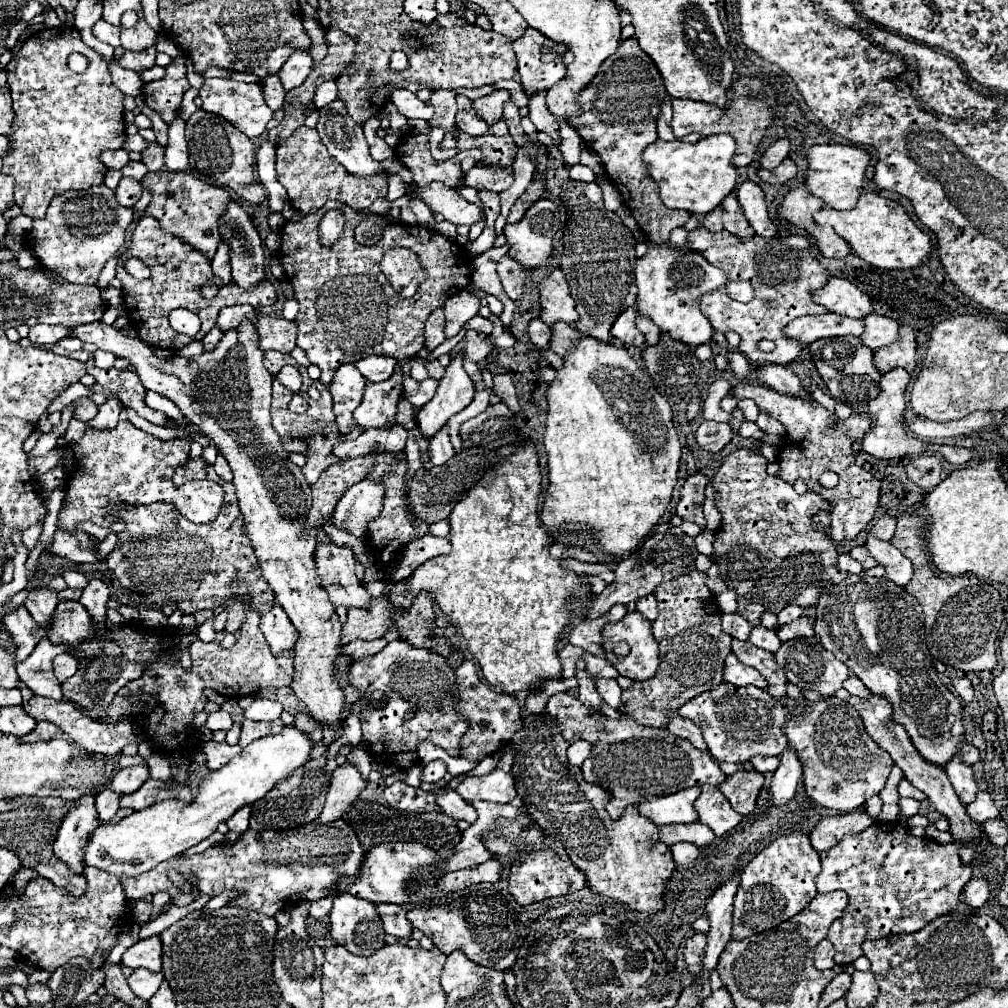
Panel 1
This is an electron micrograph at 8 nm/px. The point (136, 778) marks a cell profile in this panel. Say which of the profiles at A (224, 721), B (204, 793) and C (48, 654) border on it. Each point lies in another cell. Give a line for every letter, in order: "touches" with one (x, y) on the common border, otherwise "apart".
A: apart
B: apart
C: apart

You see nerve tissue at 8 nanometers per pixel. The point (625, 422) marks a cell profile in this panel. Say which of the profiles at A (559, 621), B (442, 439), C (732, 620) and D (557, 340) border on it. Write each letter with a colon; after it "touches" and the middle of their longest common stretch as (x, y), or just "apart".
A: touches (540, 516)
B: apart
C: apart
D: touches (571, 345)

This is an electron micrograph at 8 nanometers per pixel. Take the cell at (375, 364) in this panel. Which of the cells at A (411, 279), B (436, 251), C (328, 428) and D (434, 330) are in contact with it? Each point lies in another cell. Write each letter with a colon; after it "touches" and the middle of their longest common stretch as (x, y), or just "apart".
A: apart
B: touches (377, 354)
C: apart
D: apart

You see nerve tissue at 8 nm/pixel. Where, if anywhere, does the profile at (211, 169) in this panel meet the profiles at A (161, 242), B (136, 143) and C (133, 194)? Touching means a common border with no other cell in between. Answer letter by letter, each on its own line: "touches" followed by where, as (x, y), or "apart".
A: apart
B: apart
C: apart

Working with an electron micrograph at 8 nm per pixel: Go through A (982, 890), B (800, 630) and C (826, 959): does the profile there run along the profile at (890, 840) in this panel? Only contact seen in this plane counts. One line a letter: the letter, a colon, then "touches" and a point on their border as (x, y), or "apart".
A: touches (964, 886)
B: apart
C: touches (834, 949)

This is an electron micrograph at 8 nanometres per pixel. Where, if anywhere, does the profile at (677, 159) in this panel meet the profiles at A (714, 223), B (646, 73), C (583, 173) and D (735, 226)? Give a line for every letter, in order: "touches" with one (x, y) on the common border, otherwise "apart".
A: touches (709, 211)
B: touches (656, 183)
C: apart
D: touches (725, 197)

